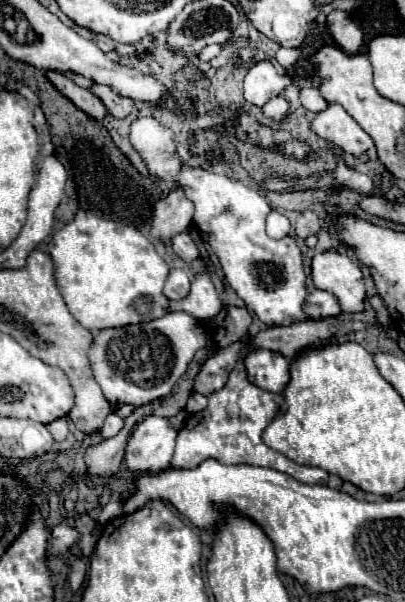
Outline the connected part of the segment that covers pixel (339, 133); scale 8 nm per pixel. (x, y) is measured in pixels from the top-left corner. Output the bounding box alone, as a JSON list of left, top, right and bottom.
[310,102,374,158]

